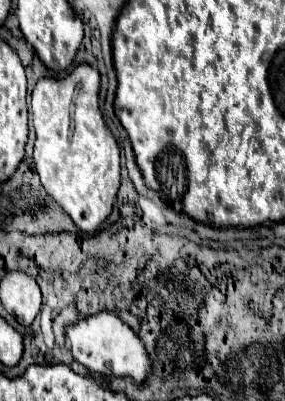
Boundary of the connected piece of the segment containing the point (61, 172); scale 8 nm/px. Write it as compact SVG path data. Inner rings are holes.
M81 63L63 79L39 79L31 93L31 113L37 137L33 162L41 185L71 215L75 225L87 233L95 231L109 217L119 191L119 147L99 109L99 86L98 71L87 63Z

